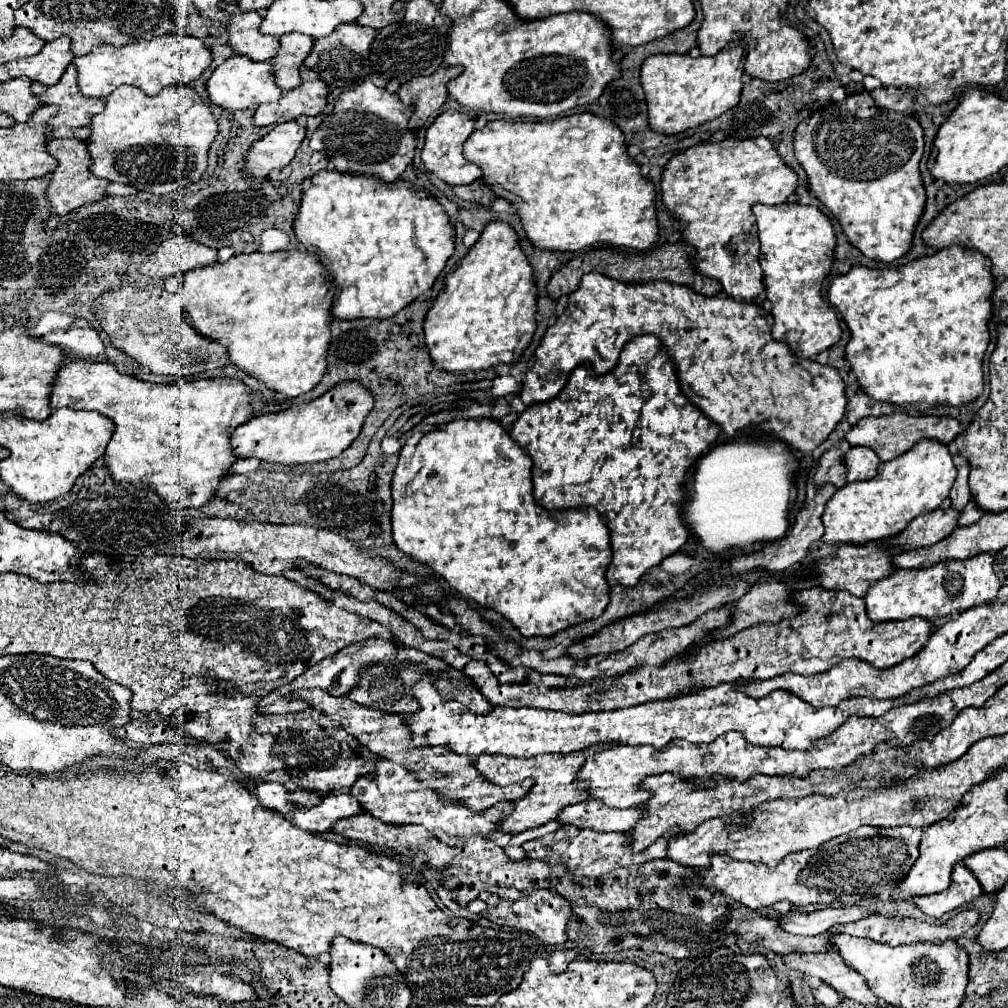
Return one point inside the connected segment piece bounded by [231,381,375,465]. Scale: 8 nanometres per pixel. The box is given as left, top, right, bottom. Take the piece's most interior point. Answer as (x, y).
(319, 430)

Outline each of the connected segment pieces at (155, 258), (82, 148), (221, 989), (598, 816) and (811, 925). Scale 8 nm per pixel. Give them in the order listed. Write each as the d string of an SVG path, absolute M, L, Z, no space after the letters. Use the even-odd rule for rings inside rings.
M175 235L157 247L151 259L141 265L141 271L155 279L167 279L213 263L217 263L217 249L211 249L191 237Z
M51 139L49 141L49 153L53 153L53 157L57 157L57 161L59 161L59 167L55 169L55 173L49 175L49 191L47 191L47 199L51 203L53 213L67 215L77 207L83 207L87 203L93 203L93 201L107 197L109 181L89 173L91 155L89 155L89 149L87 149L87 141Z
M187 975L181 979L193 993L197 995L211 995L217 999L223 999L227 1003L239 1003L239 1001L255 1001L255 991L247 983L241 983L239 979L231 975Z
M587 799L583 803L565 807L565 811L561 811L557 821L593 831L633 831L641 817L643 817L641 807L615 809L603 805L597 799Z
M825 907L825 909L817 909L813 913L801 913L801 911L789 911L789 913L779 913L775 909L763 909L761 915L775 919L781 929L785 929L787 933L793 935L807 935L807 937L815 937L815 935L823 935L827 933L833 925L839 923L853 923L859 919L865 919L869 915L875 915L877 911L871 911L867 907Z

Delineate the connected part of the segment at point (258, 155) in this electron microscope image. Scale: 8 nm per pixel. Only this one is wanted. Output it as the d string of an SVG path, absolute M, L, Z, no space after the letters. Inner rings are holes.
M287 121L277 125L267 137L257 141L259 147L267 147L267 149L259 149L249 155L247 171L253 175L259 171L267 173L289 165L289 161L295 157L297 149L305 139L305 131L307 131L305 125L299 125L297 121Z

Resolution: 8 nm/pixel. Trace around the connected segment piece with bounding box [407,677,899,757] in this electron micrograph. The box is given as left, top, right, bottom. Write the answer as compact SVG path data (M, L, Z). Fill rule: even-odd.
M421 677L421 681L411 689L411 695L415 701L419 701L419 711L409 715L407 725L413 729L413 741L411 745L443 745L453 749L459 755L481 755L481 753L499 753L507 757L535 757L541 753L573 753L587 749L591 745L599 743L623 743L623 745L651 745L651 747L665 747L673 739L687 739L689 743L713 743L719 735L727 731L739 731L745 735L745 739L753 745L765 745L765 747L783 747L783 749L809 749L813 741L819 741L821 737L827 737L837 729L841 723L845 723L847 717L851 715L861 715L861 717L881 717L885 715L893 705L899 705L897 699L893 701L873 701L873 699L851 699L851 701L841 701L837 707L823 707L815 709L807 701L801 701L799 697L793 697L793 693L785 691L773 691L769 697L757 701L753 697L747 697L741 693L739 683L721 683L711 689L703 689L699 693L689 693L689 695L679 695L675 699L665 699L665 701L651 701L649 705L635 705L627 709L613 709L613 711L593 711L593 713L579 713L579 715L569 715L569 713L557 713L557 711L547 711L547 709L531 709L531 707L495 707L493 713L485 717L477 717L469 713L461 703L457 701L443 701L435 685L431 685L429 677Z

